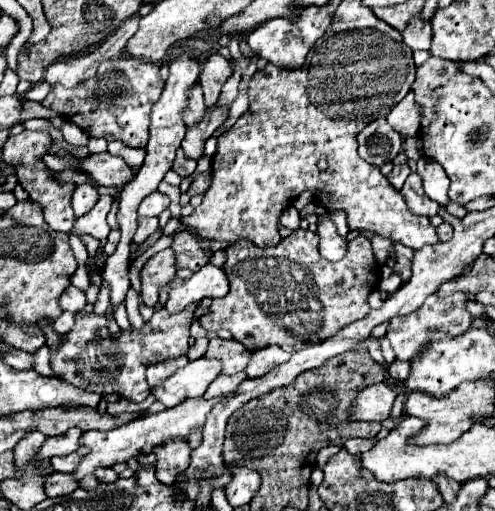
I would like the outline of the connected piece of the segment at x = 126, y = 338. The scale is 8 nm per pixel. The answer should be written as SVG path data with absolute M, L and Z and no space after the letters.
M194 302L192 306L188 306L188 310L182 310L178 314L170 314L166 308L160 308L148 322L144 322L142 328L120 330L118 334L112 334L106 328L104 316L80 310L76 312L74 328L60 340L58 352L50 358L52 374L88 392L118 392L132 402L142 402L150 394L150 388L146 384L146 368L170 358L184 356L188 352L190 324L194 320L194 310L198 308L198 304L200 302Z

